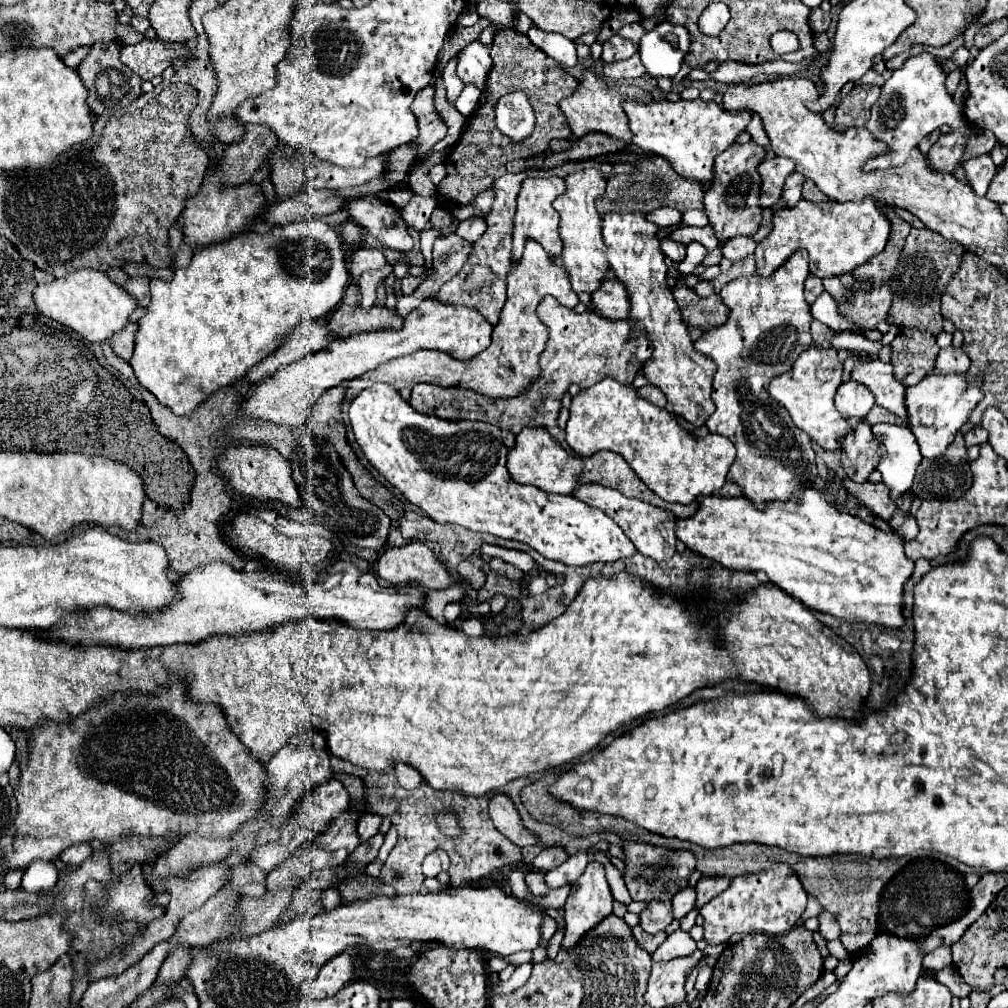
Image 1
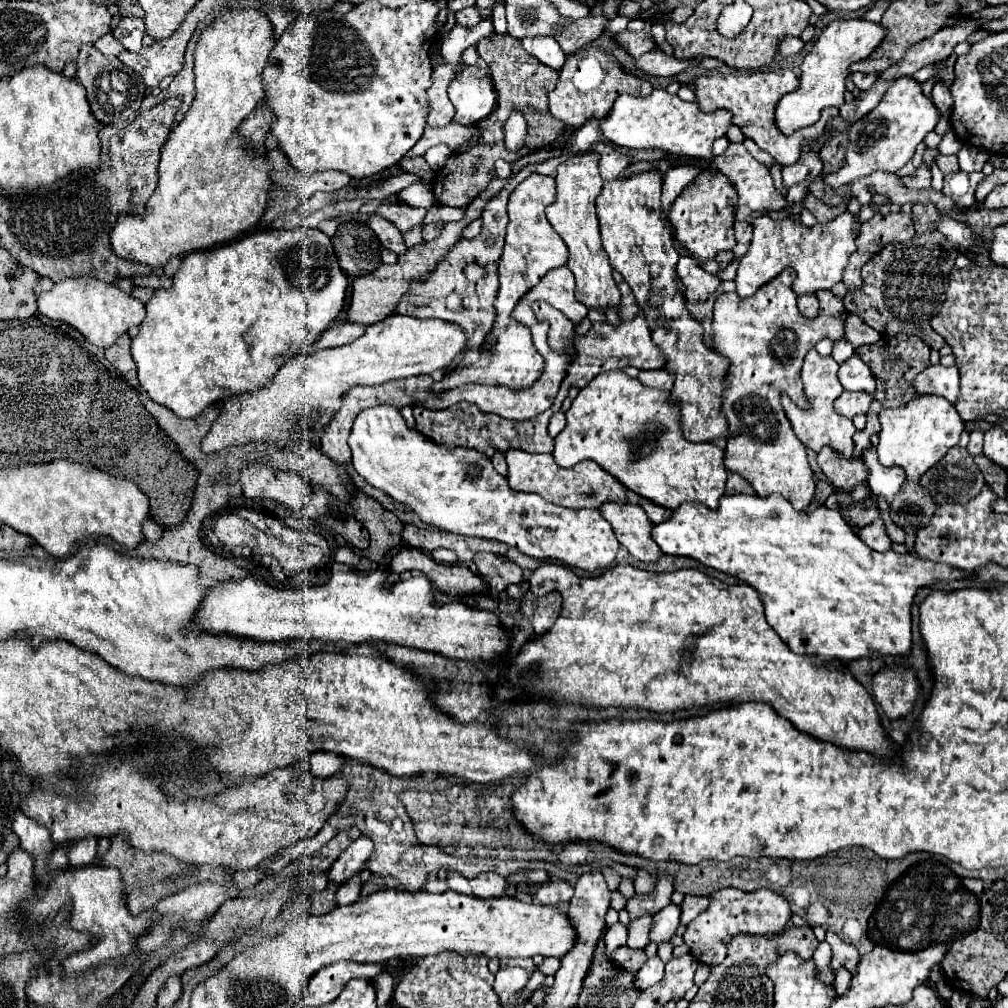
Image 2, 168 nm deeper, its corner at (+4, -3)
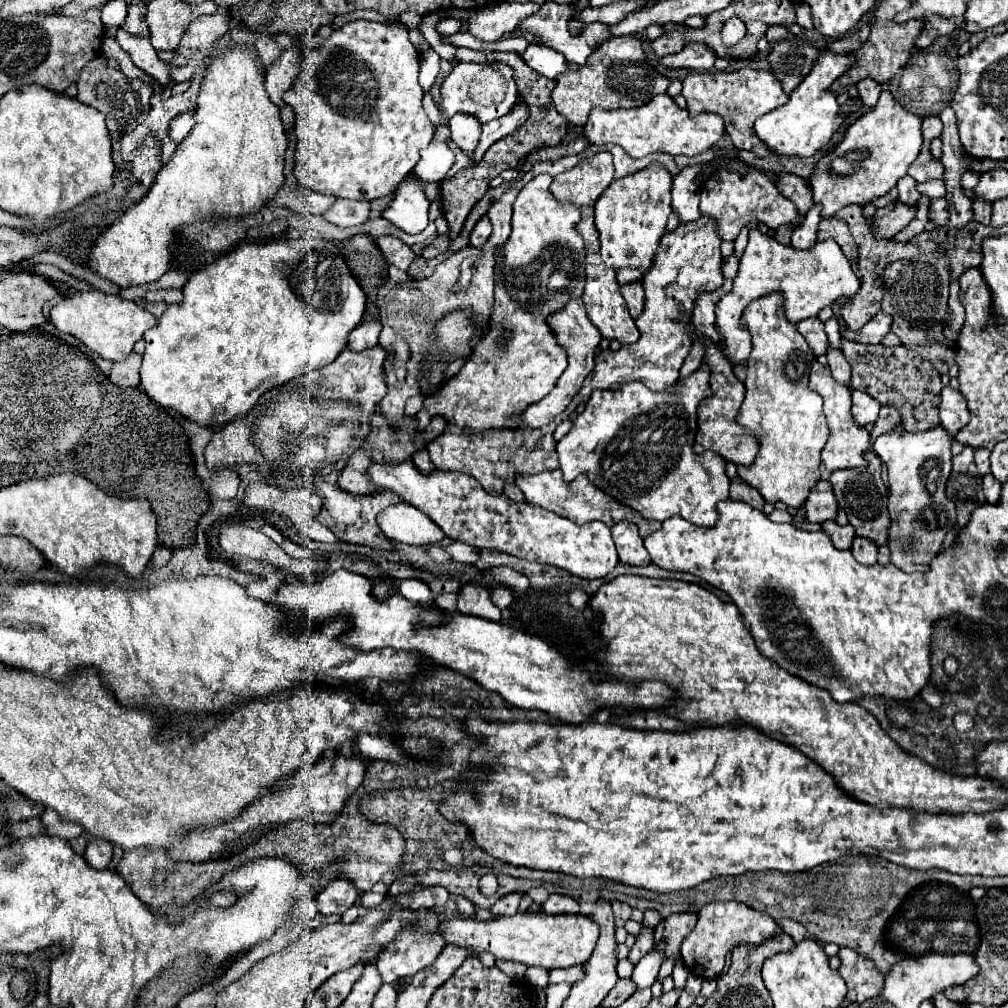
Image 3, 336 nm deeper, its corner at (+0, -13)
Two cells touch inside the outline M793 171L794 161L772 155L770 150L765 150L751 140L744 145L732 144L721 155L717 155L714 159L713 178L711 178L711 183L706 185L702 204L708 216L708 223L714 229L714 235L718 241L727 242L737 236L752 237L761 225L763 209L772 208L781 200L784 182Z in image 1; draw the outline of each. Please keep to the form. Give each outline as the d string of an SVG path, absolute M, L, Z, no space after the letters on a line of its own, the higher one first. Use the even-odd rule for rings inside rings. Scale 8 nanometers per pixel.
M750 140L744 145L732 144L714 159L713 178L706 185L702 204L718 241L727 242L737 236L752 237L758 231L763 208L758 205L761 178L757 168L770 154L770 150L765 150Z
M770 154L758 165L757 171L761 178L758 205L763 209L772 208L781 200L784 182L794 171L794 161Z

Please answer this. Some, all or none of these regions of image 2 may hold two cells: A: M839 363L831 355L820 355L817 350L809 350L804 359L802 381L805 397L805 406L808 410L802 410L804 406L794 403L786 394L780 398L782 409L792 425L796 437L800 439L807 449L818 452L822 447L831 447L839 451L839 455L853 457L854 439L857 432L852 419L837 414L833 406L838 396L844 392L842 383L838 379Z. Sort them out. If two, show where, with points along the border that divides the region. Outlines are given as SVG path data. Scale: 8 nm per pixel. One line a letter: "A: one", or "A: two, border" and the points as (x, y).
A: one

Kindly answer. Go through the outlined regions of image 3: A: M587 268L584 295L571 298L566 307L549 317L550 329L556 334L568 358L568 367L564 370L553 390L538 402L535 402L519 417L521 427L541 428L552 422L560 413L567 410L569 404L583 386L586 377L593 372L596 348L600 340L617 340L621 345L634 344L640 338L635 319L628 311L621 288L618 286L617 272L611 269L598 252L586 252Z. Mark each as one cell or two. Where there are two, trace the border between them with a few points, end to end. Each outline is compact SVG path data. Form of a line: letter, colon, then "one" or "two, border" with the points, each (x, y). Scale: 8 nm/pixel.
A: two, border (581, 297), (587, 317), (602, 337)

